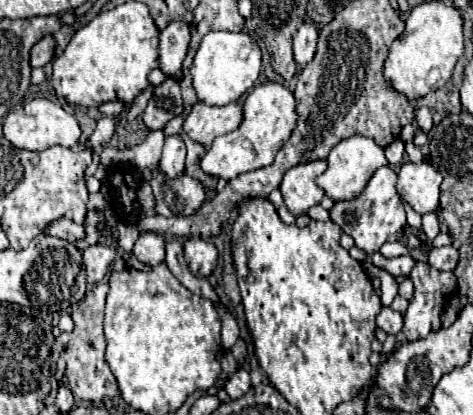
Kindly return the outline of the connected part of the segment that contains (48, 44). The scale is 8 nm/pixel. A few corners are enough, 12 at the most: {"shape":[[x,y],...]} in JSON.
{"shape":[[48,35],[30,53],[32,67],[44,67],[54,57],[56,41]]}

